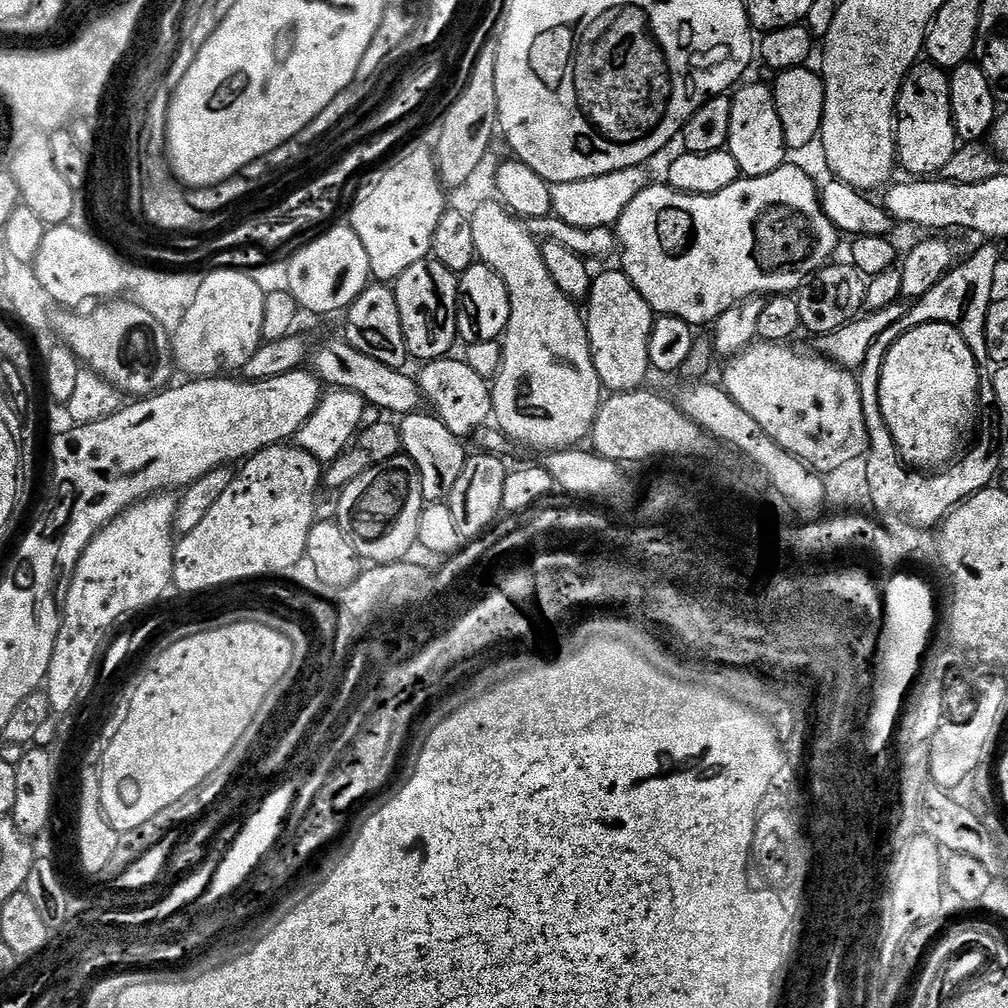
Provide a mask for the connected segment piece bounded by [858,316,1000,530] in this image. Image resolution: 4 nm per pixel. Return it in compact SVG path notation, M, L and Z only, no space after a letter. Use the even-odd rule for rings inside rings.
M916 316L916 325L908 324L904 328L903 320L899 320L884 330L875 340L874 346L866 356L866 362L859 369L858 379L860 382L860 393L863 400L863 414L866 415L866 426L868 432L868 451L866 458L868 462L867 475L870 487L871 507L884 514L910 514L909 521L915 526L930 530L937 527L962 501L967 500L976 492L991 487L997 479L998 460L996 458L996 428L998 422L994 418L982 418L978 422L978 438L970 452L963 458L957 459L952 468L935 473L925 474L916 470L909 470L901 461L897 453L894 440L889 432L887 424L881 412L879 398L879 386L881 371L887 352L891 350L894 343L910 330L927 324ZM954 468L954 470L952 470ZM948 471L948 472L946 472Z

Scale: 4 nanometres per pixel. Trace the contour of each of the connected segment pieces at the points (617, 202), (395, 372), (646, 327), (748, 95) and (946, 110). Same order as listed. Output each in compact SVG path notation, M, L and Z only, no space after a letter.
M643 167L627 168L598 178L586 178L578 182L562 182L552 190L552 211L554 216L570 226L580 228L609 228L620 221L620 216L638 198L643 188L648 187L650 177Z
M343 338L322 345L317 352L315 349L310 356L310 368L321 385L329 389L353 391L354 394L361 395L369 405L380 408L384 414L397 412L396 416L401 418L421 411L420 385L413 377L411 380L407 376L407 371L382 366L382 362L362 354L362 350L354 350L354 346L350 346Z
M616 270L604 272L601 276L599 273L593 279L586 307L588 341L601 385L612 394L637 391L650 373L648 359L654 313L646 298L638 294L623 270Z
M747 84L731 93L730 134L726 150L734 154L734 162L738 162L745 177L761 176L782 167L789 159L790 149L782 134L782 118L778 118L778 106L772 88L764 84Z
M931 62L917 63L908 71L896 100L896 158L912 178L932 178L940 174L958 149L956 128L952 125L950 76Z

